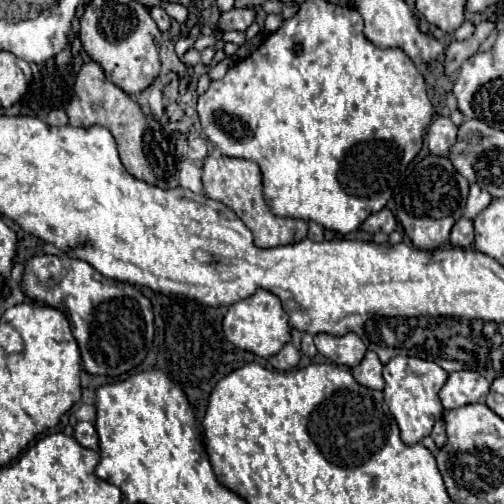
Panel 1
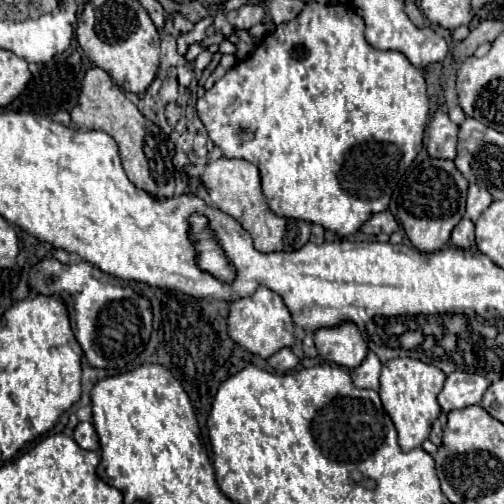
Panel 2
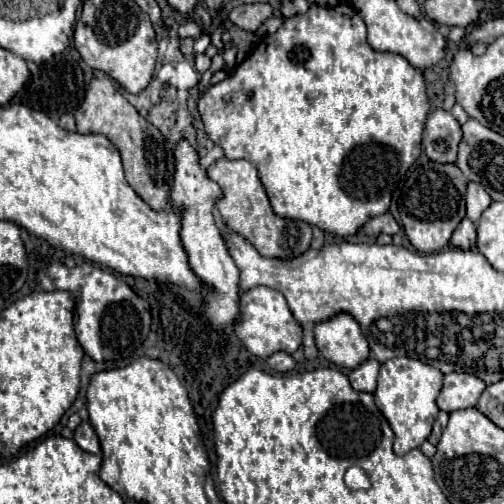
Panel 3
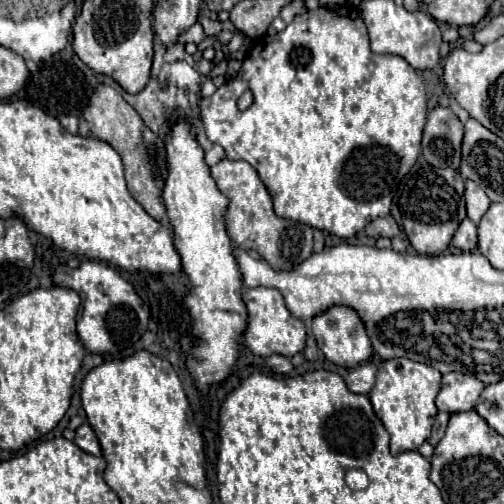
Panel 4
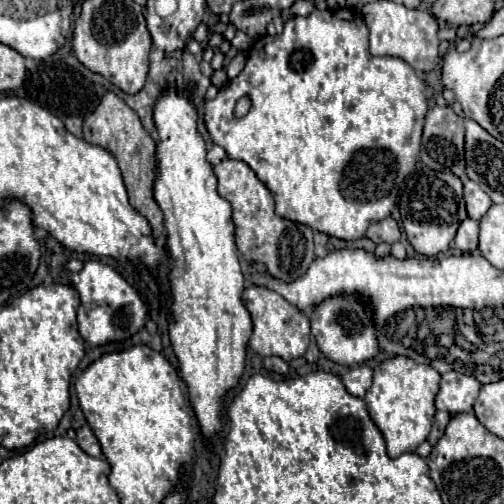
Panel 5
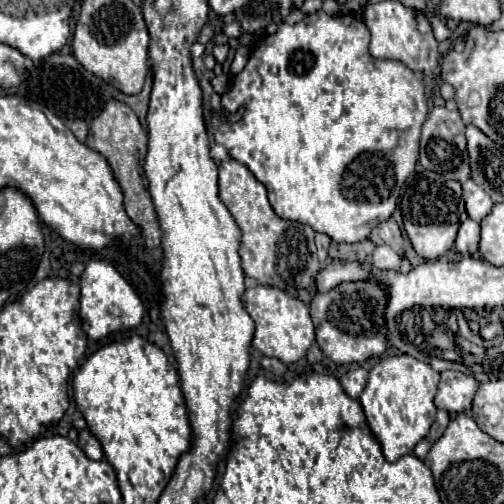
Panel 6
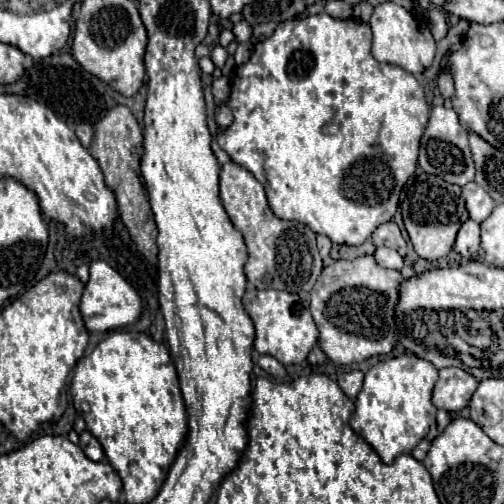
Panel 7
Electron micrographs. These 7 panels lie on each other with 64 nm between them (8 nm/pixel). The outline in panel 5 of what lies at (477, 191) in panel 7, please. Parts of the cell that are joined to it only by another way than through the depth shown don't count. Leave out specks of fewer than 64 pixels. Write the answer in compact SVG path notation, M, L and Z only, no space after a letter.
M464 180L464 200L466 200L466 210L468 210L468 216L472 220L480 220L488 208L492 206L492 200L490 196L472 180Z

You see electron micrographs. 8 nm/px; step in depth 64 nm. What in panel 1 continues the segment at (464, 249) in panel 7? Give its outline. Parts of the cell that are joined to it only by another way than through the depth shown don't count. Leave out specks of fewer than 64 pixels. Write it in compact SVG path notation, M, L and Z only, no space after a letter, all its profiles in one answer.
M460 218L450 234L450 242L452 246L460 246L460 248L468 248L474 244L474 228L472 228L472 220L468 218Z

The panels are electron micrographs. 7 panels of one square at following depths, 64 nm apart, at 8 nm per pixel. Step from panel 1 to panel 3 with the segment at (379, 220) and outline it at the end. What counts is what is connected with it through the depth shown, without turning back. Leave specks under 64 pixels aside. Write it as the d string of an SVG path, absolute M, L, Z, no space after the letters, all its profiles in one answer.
M390 212L376 216L372 220L368 220L362 228L368 236L378 236L378 234L394 235L400 230L398 222Z

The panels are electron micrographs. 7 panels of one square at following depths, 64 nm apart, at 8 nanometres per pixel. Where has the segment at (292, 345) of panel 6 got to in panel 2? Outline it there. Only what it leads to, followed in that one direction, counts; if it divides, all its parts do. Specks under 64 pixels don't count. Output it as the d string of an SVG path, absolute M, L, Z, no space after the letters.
M260 286L252 296L240 298L230 304L228 336L240 348L244 348L260 358L270 358L280 348L294 344L294 322L292 322L288 308L282 302L282 298L276 292Z

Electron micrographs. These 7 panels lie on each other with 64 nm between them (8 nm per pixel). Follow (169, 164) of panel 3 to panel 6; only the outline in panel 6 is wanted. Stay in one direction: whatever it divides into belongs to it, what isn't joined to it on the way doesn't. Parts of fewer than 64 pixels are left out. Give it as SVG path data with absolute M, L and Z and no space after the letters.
M108 100L104 104L104 110L90 122L86 144L90 148L96 148L100 154L104 154L108 158L108 162L112 164L114 176L118 178L122 192L124 192L124 204L126 204L128 216L132 220L136 220L136 224L142 226L144 238L146 238L146 248L156 250L160 246L162 228L160 228L152 198L150 198L148 188L146 188L146 176L142 174L144 172L142 170L144 158L146 158L146 152L148 152L148 132L140 126L138 116L124 102Z

